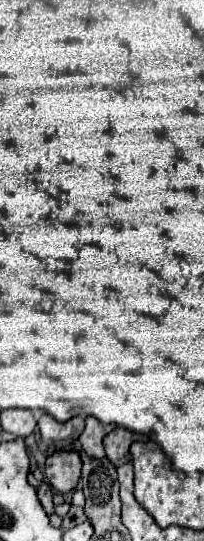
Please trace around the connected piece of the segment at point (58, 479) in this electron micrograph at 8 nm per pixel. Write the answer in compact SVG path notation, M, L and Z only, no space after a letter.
M54 451L46 459L46 479L60 493L68 493L76 487L80 471L82 459L78 451Z

